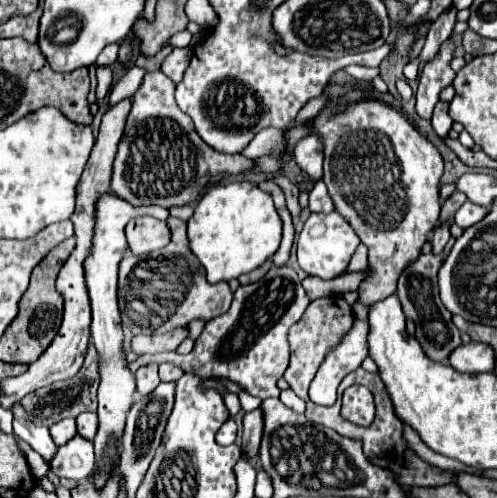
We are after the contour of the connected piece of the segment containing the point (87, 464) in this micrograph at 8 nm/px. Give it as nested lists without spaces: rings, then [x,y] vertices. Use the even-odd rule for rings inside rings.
[[[73,436],[67,444],[57,448],[55,458],[49,462],[51,472],[59,478],[69,480],[85,480],[91,476],[91,470],[95,470],[95,454],[93,454],[93,442],[85,440],[83,436]]]

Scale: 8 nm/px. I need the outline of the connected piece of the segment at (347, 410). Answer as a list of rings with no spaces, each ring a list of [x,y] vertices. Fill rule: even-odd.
[[[349,386],[343,392],[341,414],[357,426],[369,426],[375,418],[373,394],[365,386]]]

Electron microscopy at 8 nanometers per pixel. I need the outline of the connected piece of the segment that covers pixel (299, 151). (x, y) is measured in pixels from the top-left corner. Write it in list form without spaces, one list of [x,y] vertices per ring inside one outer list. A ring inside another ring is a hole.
[[[311,134],[297,142],[295,162],[313,180],[319,180],[323,176],[323,142],[317,134]]]

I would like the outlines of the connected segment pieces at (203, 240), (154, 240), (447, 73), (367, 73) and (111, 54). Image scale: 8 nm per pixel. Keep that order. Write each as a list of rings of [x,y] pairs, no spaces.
[[[227,182],[227,184],[213,186],[203,194],[203,198],[195,208],[195,214],[187,222],[187,232],[189,232],[193,254],[205,266],[207,280],[215,284],[221,280],[227,282],[231,278],[239,278],[241,274],[247,274],[259,268],[265,260],[269,260],[281,244],[281,218],[273,206],[269,192],[261,190],[257,182]]]
[[[153,216],[133,218],[125,226],[125,234],[127,234],[129,248],[135,256],[161,250],[163,246],[167,246],[167,242],[171,242],[169,226]]]
[[[441,46],[435,58],[431,58],[421,76],[419,76],[419,90],[417,90],[417,114],[421,118],[431,118],[431,112],[435,104],[439,102],[439,92],[449,86],[455,78],[455,72],[451,70],[453,50],[447,46]]]
[[[350,65],[344,68],[343,71],[360,81],[371,82],[375,77],[379,75],[378,67],[366,68],[359,65]]]
[[[109,44],[103,48],[103,52],[97,58],[97,66],[109,66],[113,62],[117,62],[117,54],[119,54],[119,44]]]

